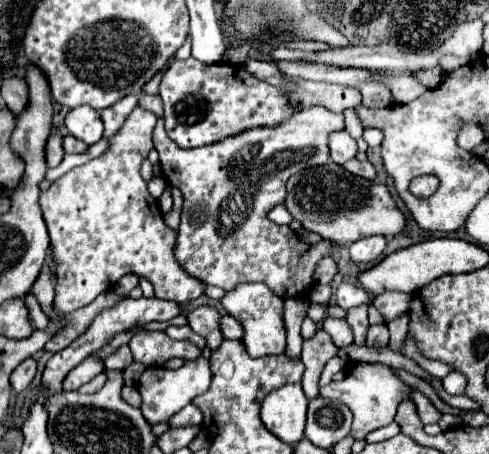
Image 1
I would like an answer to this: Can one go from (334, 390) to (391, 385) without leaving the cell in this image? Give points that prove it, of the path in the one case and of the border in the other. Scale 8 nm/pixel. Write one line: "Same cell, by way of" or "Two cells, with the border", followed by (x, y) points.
Same cell, by way of (356, 389)

